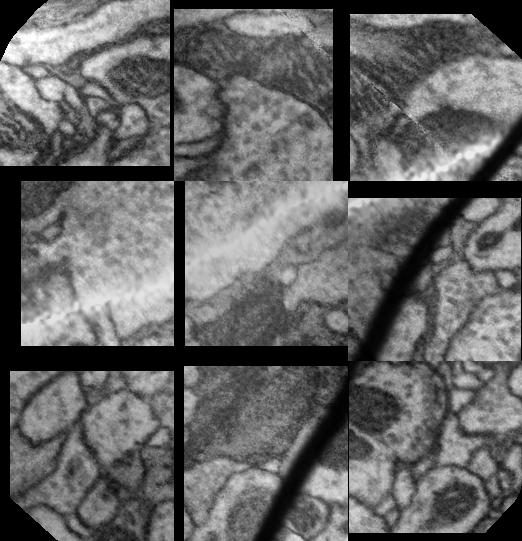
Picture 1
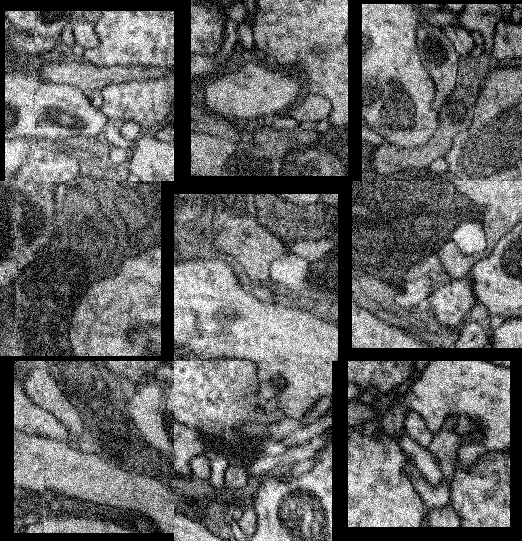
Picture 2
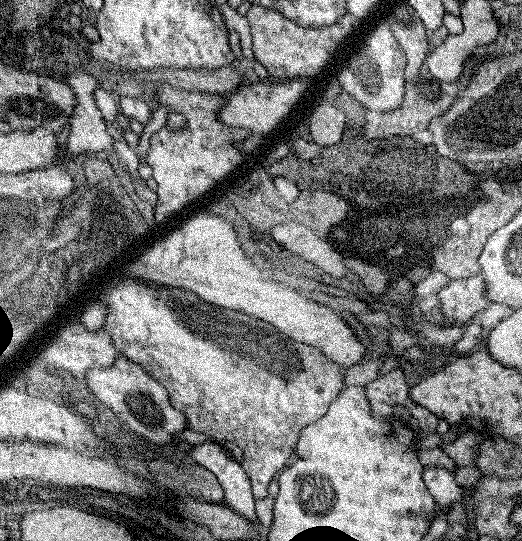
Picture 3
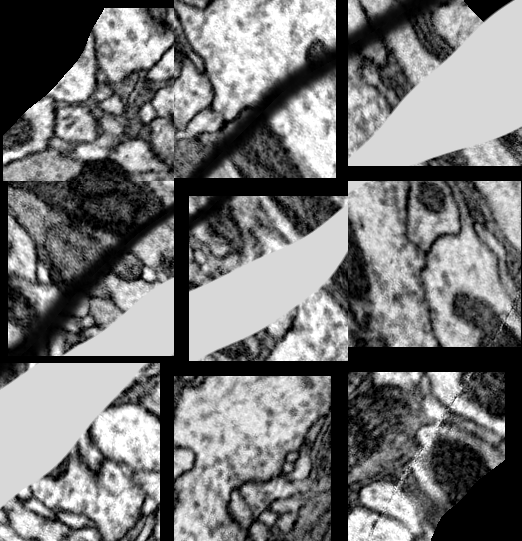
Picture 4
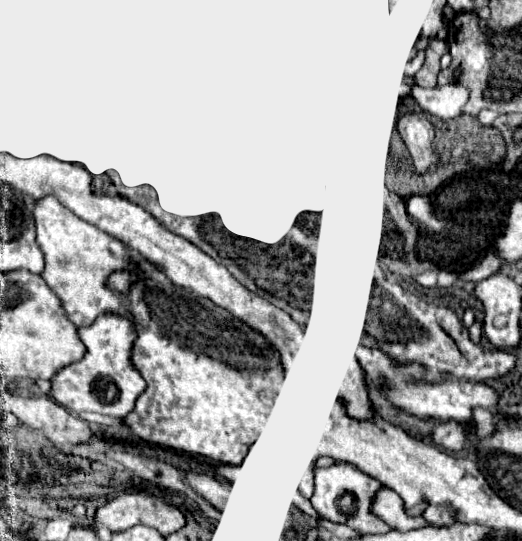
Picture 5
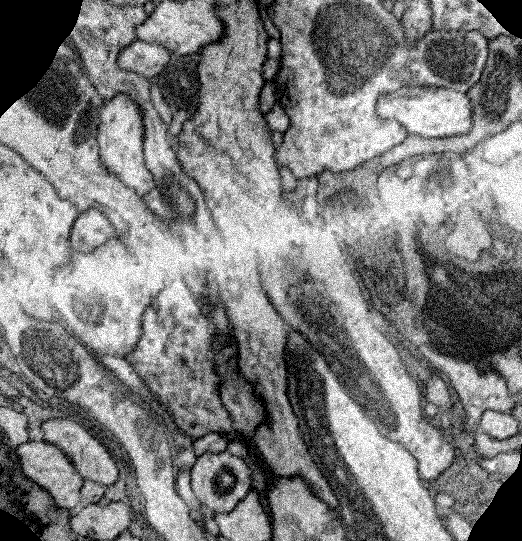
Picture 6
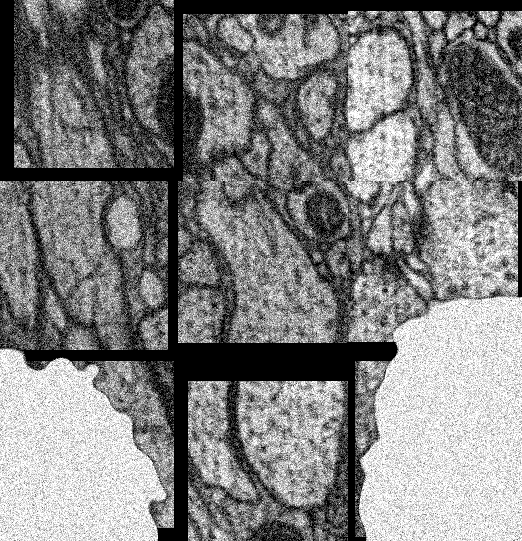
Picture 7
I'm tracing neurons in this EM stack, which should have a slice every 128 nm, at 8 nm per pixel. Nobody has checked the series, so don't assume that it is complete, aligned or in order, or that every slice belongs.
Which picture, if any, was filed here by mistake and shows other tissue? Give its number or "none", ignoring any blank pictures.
7

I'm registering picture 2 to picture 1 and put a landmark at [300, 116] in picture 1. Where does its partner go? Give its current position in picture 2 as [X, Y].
[81, 344]

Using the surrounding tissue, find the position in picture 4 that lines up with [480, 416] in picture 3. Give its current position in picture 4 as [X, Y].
[155, 24]

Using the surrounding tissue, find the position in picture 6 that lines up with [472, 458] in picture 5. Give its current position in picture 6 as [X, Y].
[352, 525]

